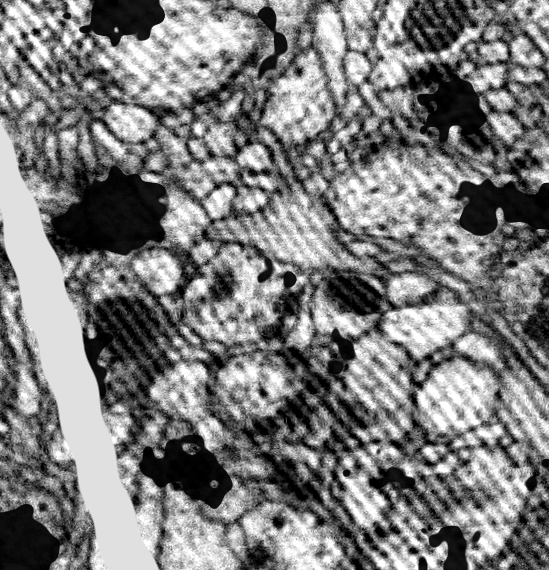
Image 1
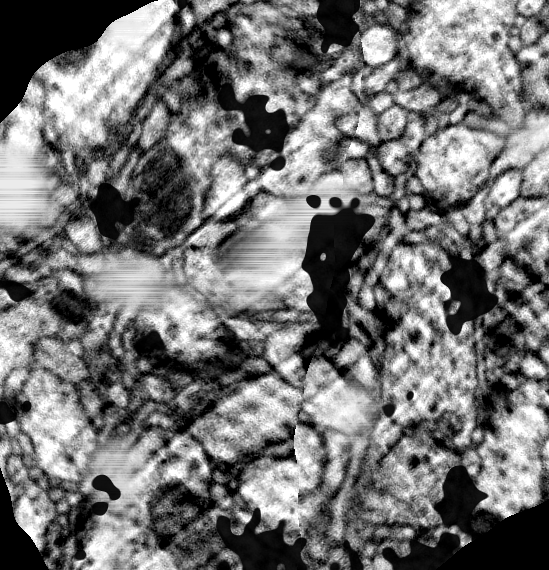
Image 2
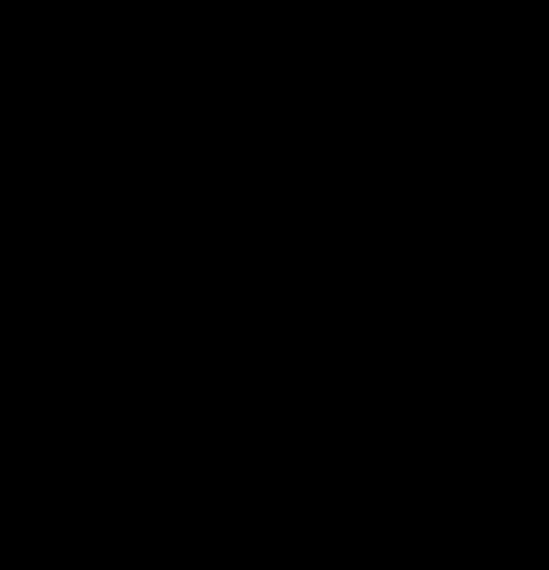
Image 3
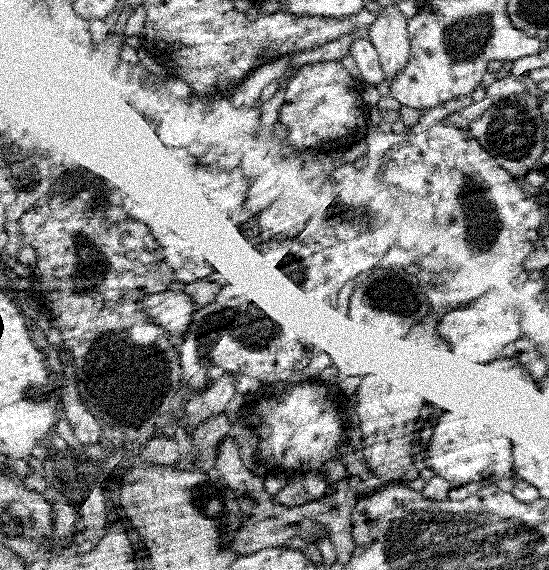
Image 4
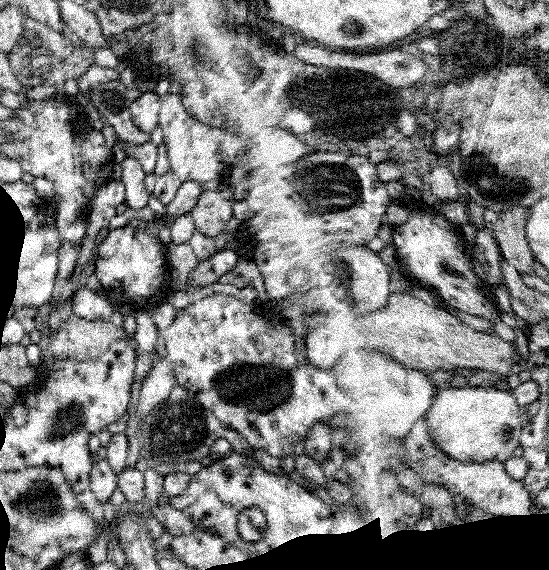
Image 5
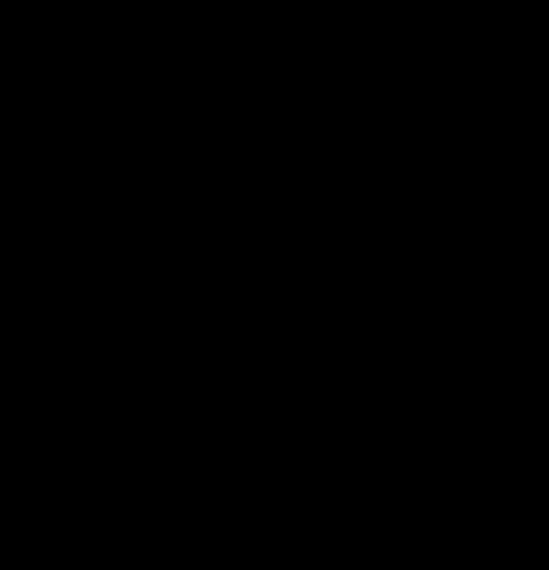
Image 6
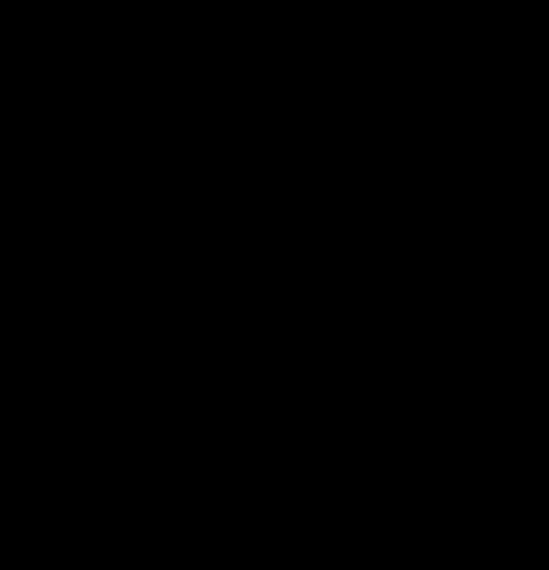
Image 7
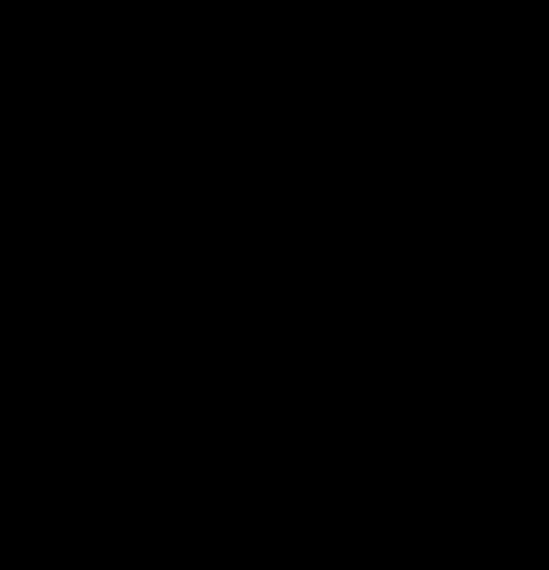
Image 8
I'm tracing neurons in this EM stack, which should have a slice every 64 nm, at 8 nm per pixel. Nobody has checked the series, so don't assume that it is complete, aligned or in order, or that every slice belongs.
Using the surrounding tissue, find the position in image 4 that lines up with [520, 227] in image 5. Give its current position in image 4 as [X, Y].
[261, 545]

